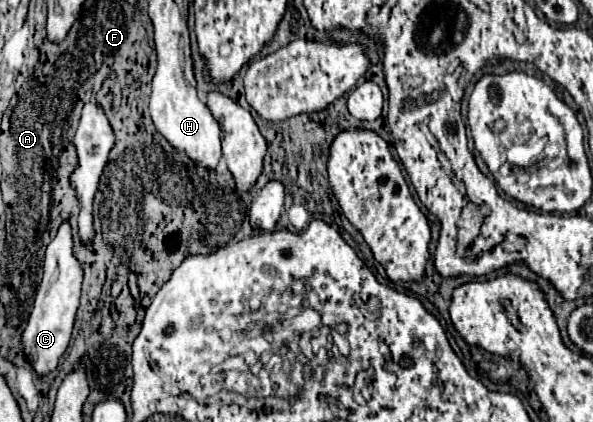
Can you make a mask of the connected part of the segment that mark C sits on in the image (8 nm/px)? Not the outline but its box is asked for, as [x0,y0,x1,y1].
[22,223,82,377]

